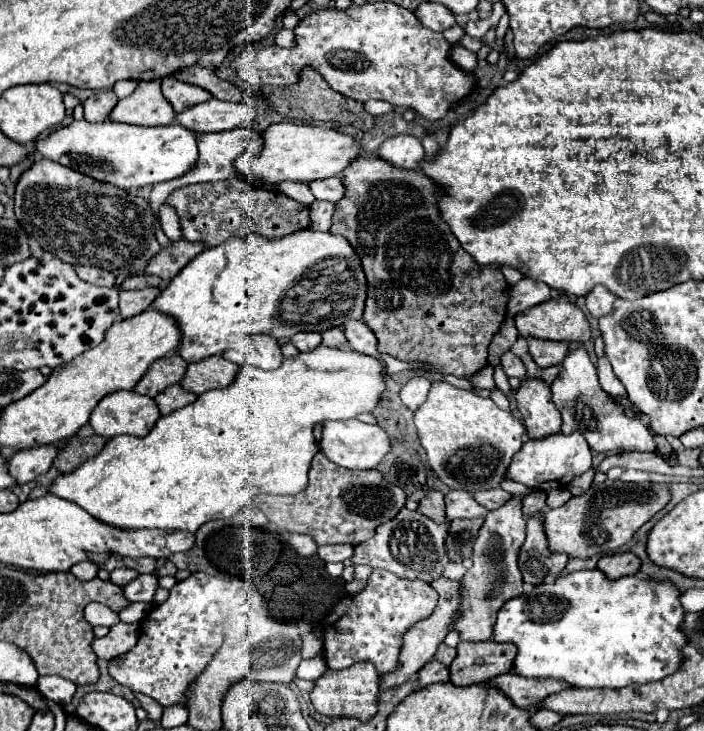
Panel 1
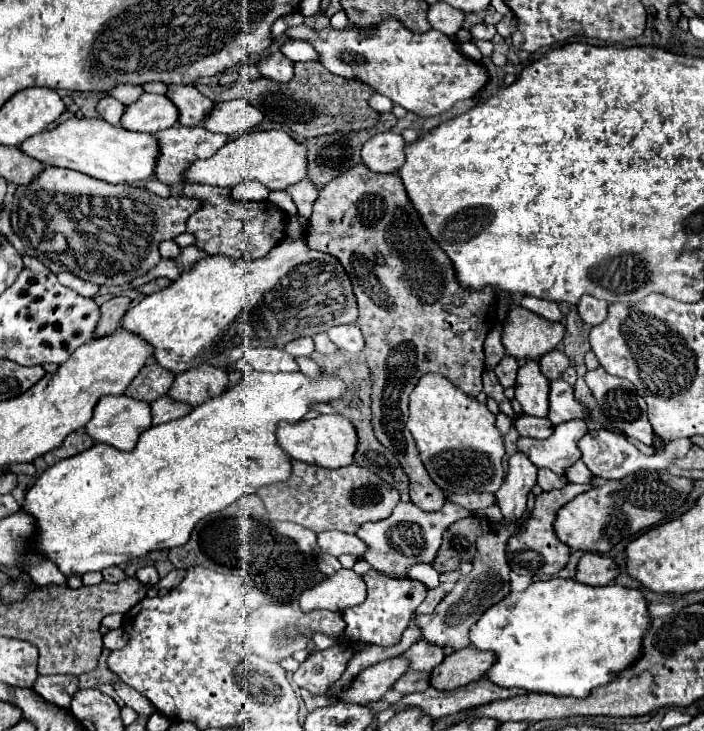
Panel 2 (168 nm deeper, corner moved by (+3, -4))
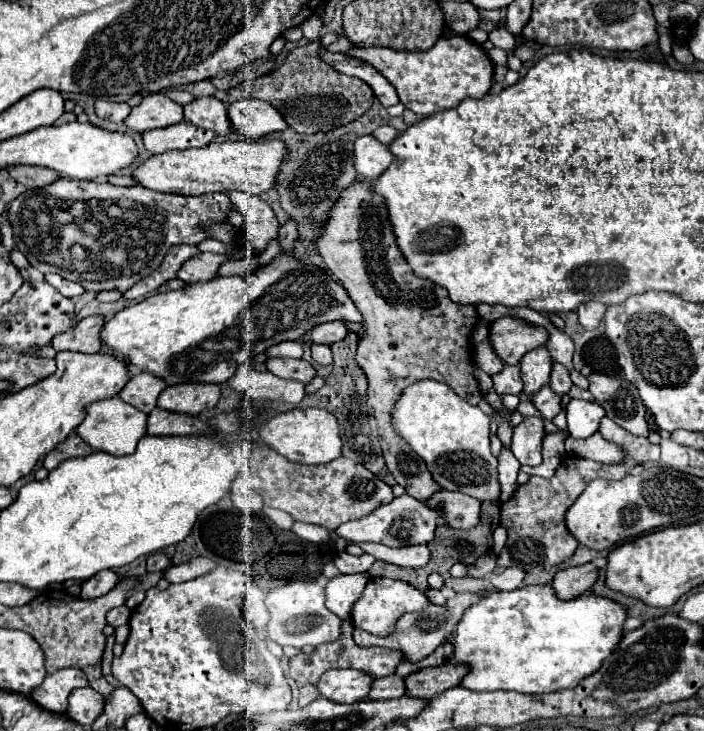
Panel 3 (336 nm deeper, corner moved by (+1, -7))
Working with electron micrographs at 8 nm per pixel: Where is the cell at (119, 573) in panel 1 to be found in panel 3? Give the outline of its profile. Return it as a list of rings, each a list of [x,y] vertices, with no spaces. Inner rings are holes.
[[[106,570],[106,572],[96,572],[92,578],[88,578],[86,582],[82,582],[82,590],[80,596],[82,598],[98,598],[102,594],[108,594],[116,584],[118,584],[118,574],[114,570]]]

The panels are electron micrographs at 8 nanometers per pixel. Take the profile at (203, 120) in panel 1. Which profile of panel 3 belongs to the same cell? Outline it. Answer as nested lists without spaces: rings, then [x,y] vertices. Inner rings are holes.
[[[256,98],[232,102],[228,106],[228,116],[234,130],[244,140],[258,140],[262,136],[288,128],[282,114],[272,104]]]

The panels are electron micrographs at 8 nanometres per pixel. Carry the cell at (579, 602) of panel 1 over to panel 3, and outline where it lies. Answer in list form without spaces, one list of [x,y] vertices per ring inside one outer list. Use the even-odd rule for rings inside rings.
[[[522,586],[510,592],[498,590],[490,592],[480,602],[472,604],[456,624],[452,646],[452,660],[456,664],[466,664],[468,674],[462,678],[460,686],[468,690],[516,690],[524,694],[554,692],[558,688],[574,688],[582,676],[588,676],[610,656],[610,650],[622,638],[622,624],[626,620],[626,610],[602,596],[582,594],[574,600],[562,602],[554,596],[550,586]]]

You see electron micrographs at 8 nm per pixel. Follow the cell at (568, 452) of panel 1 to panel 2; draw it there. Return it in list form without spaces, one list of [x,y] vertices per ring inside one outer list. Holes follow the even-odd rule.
[[[566,421],[564,425],[554,427],[554,433],[548,439],[520,437],[518,451],[524,453],[538,469],[550,469],[556,475],[566,475],[566,469],[572,467],[580,457],[578,441],[586,435],[584,421]]]

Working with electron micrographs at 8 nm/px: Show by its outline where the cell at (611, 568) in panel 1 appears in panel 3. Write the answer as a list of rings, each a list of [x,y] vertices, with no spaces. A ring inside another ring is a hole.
[[[592,564],[566,568],[556,572],[552,580],[552,590],[560,600],[572,600],[576,596],[590,592],[590,584],[594,584],[596,578],[598,578],[598,568],[594,568]]]

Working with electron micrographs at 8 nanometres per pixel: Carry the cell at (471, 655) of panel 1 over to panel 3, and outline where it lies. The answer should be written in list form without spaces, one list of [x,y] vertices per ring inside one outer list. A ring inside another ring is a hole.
[[[452,660],[442,666],[422,668],[418,672],[412,672],[404,678],[406,696],[428,700],[430,696],[438,696],[440,692],[458,686],[460,680],[466,676],[466,672],[468,672],[466,666],[454,664]]]

